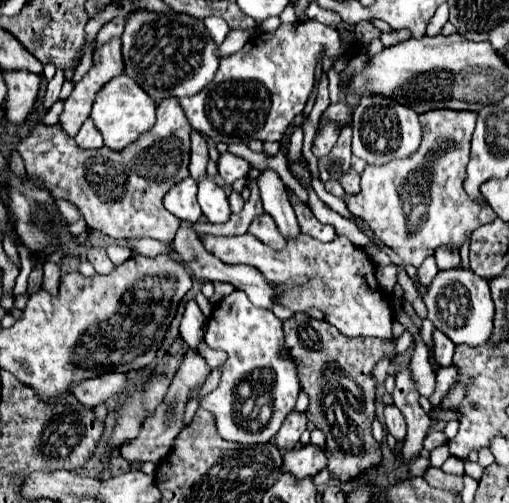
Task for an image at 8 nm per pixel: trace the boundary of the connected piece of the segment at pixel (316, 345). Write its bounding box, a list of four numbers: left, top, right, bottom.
[283,312,393,480]

